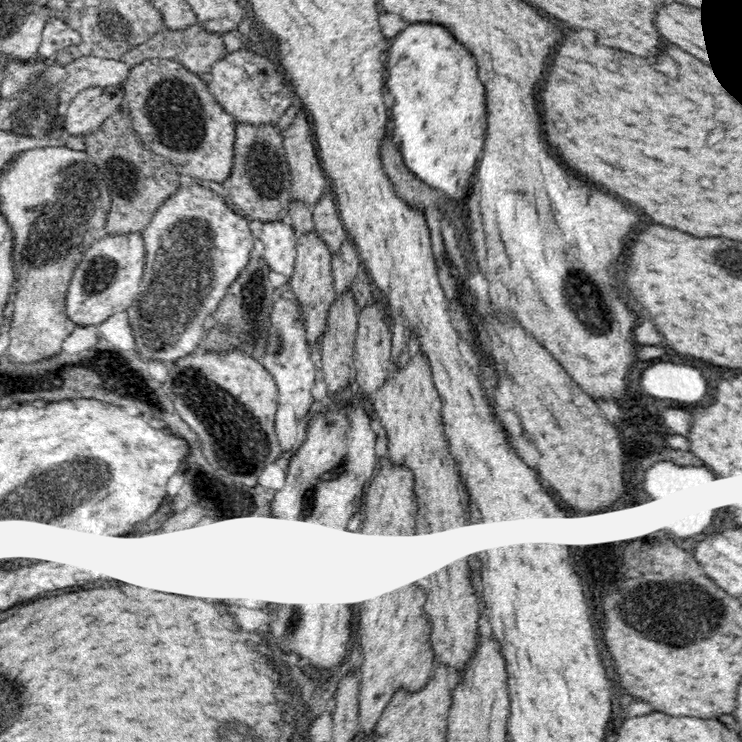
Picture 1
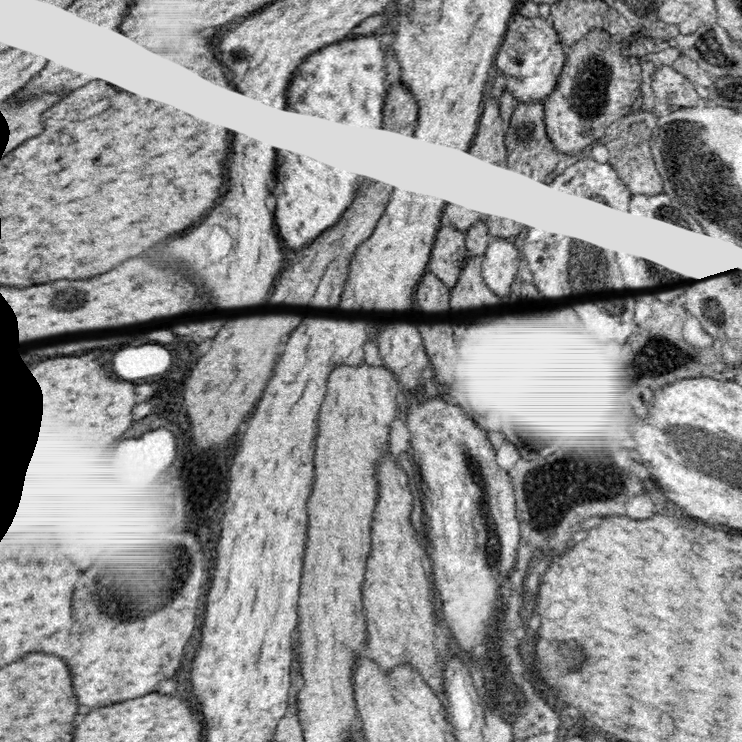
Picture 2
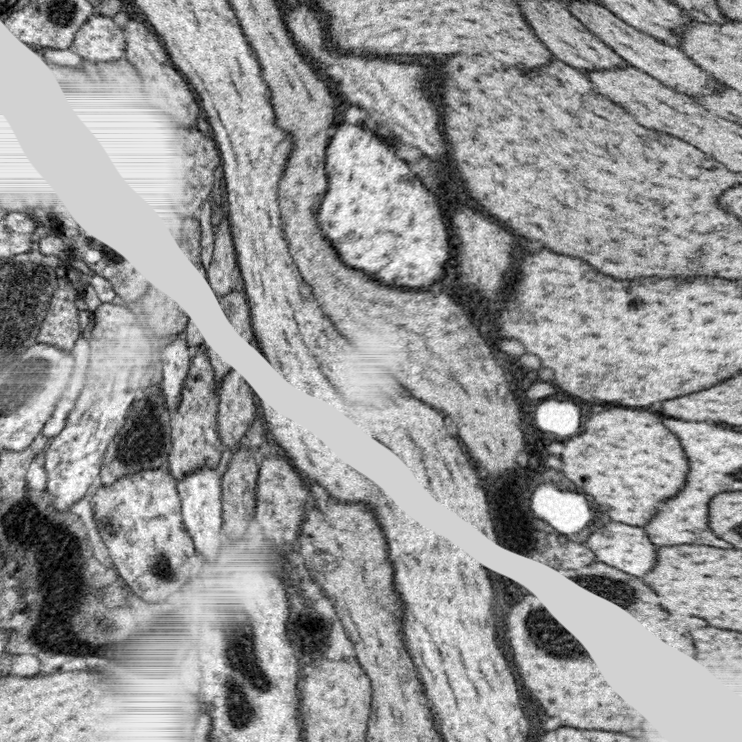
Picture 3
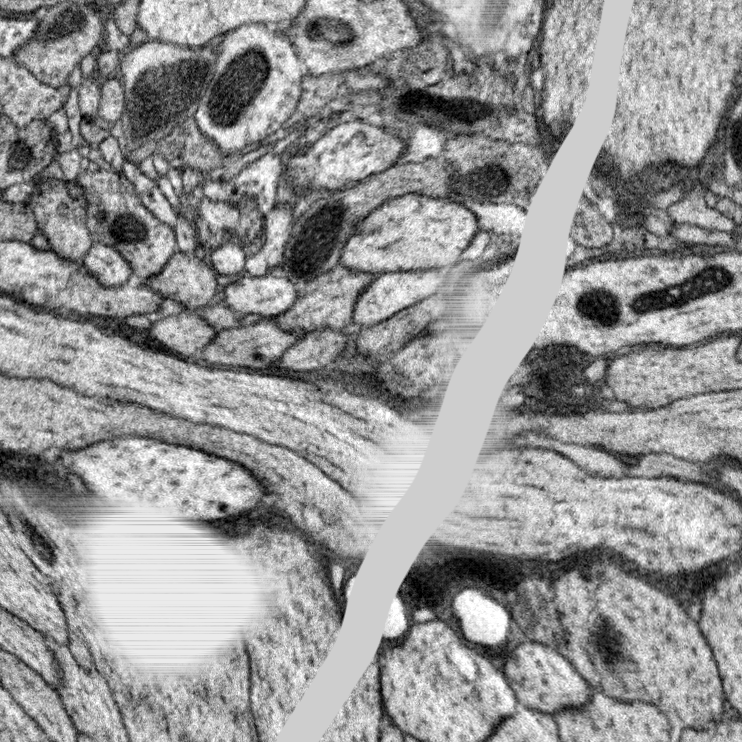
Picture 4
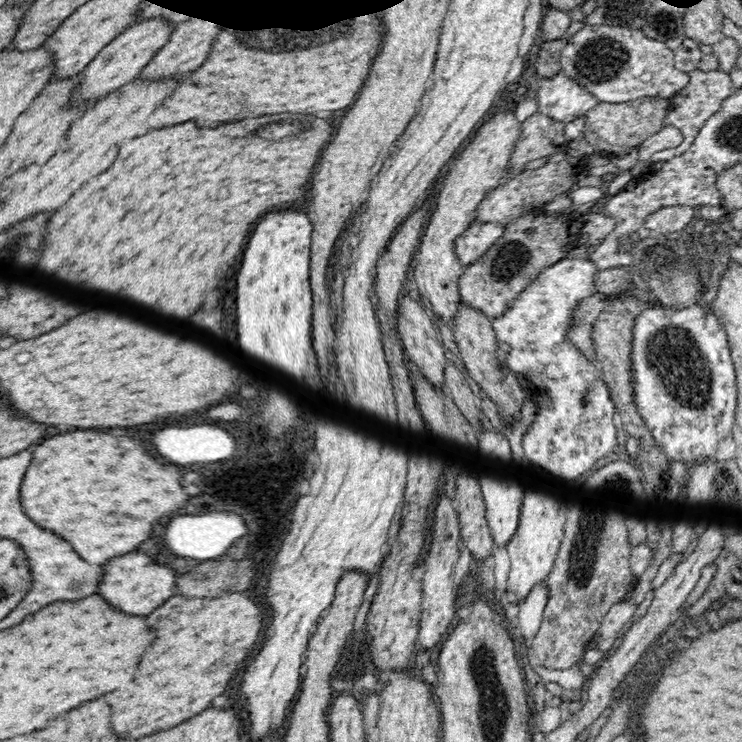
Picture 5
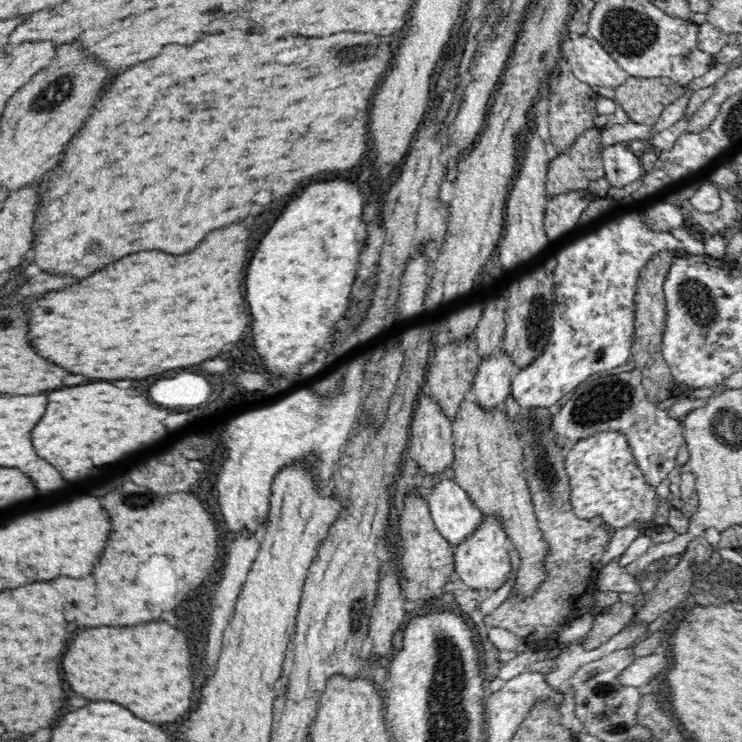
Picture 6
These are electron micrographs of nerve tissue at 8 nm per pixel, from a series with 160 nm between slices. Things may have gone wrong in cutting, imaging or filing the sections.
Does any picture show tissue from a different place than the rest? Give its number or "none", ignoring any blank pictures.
none

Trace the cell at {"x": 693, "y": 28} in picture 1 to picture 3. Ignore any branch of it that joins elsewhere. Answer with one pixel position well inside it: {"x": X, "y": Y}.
{"x": 568, "y": 40}

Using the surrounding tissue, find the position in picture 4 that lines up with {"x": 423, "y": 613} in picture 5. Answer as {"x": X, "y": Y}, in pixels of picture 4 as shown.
{"x": 571, "y": 367}

